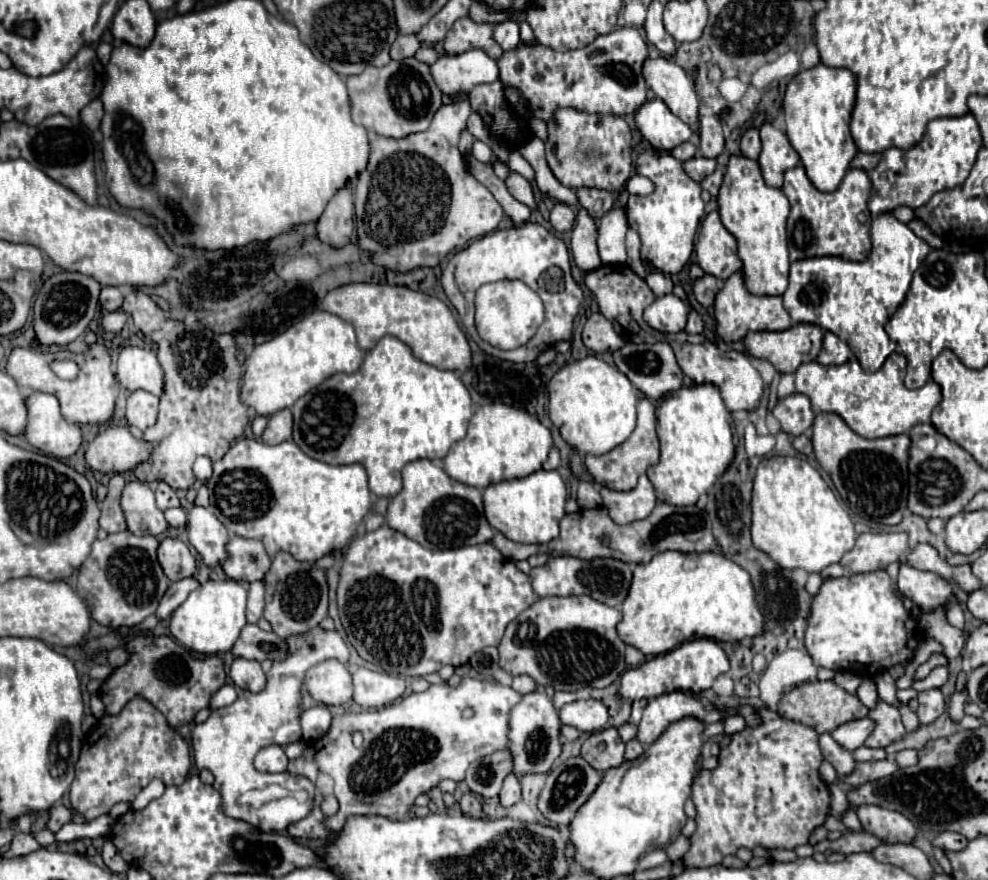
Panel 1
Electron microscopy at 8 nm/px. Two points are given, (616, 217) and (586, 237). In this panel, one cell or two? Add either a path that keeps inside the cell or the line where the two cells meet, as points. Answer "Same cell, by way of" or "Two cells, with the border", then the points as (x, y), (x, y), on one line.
Two cells, with the border (597, 221), (596, 244), (600, 260), (602, 261), (602, 265)

